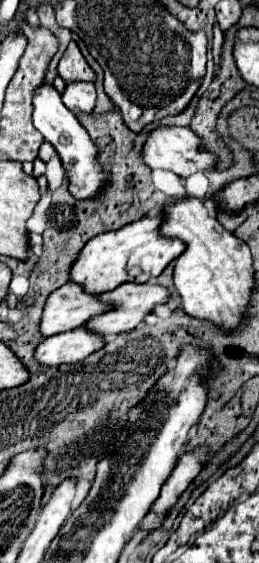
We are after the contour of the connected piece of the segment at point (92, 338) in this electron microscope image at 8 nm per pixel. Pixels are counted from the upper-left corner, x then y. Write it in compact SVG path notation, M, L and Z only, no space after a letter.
M78 328L70 332L62 332L58 336L50 336L40 342L36 348L36 360L46 366L74 364L90 356L92 352L104 348L106 340L102 334L92 332L88 328Z

